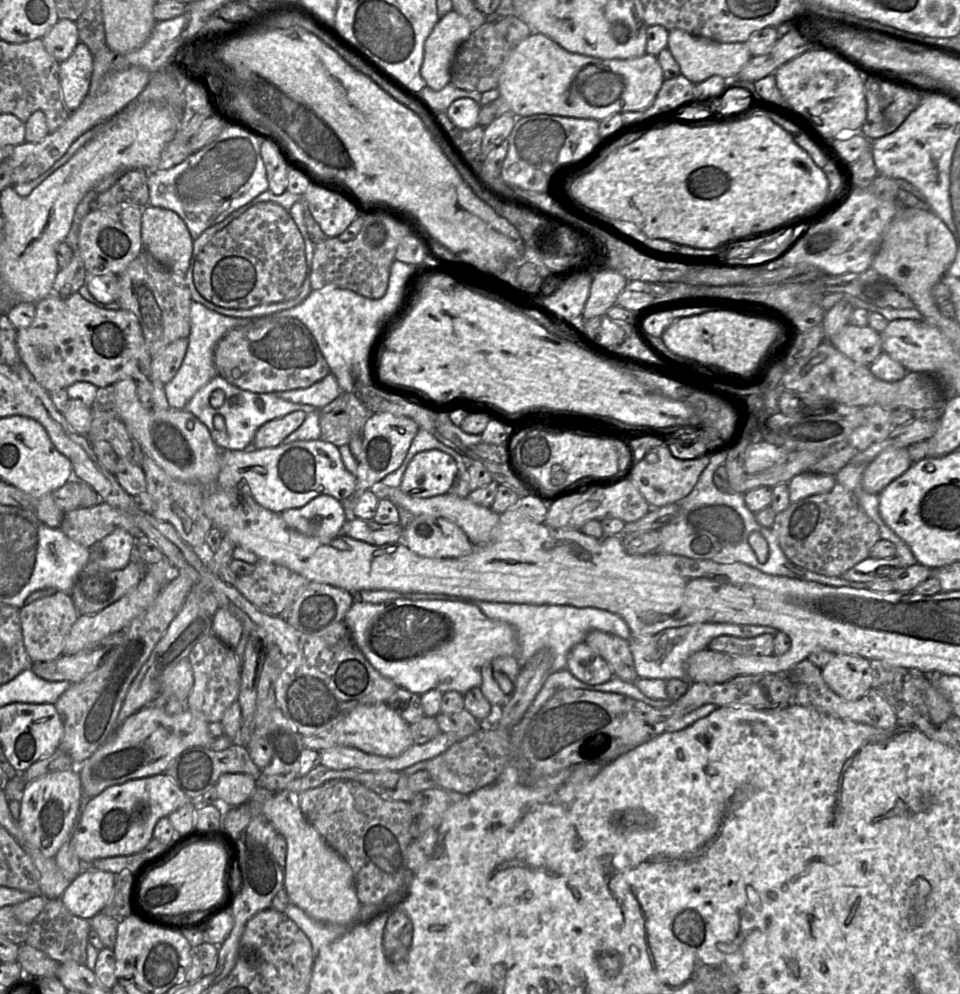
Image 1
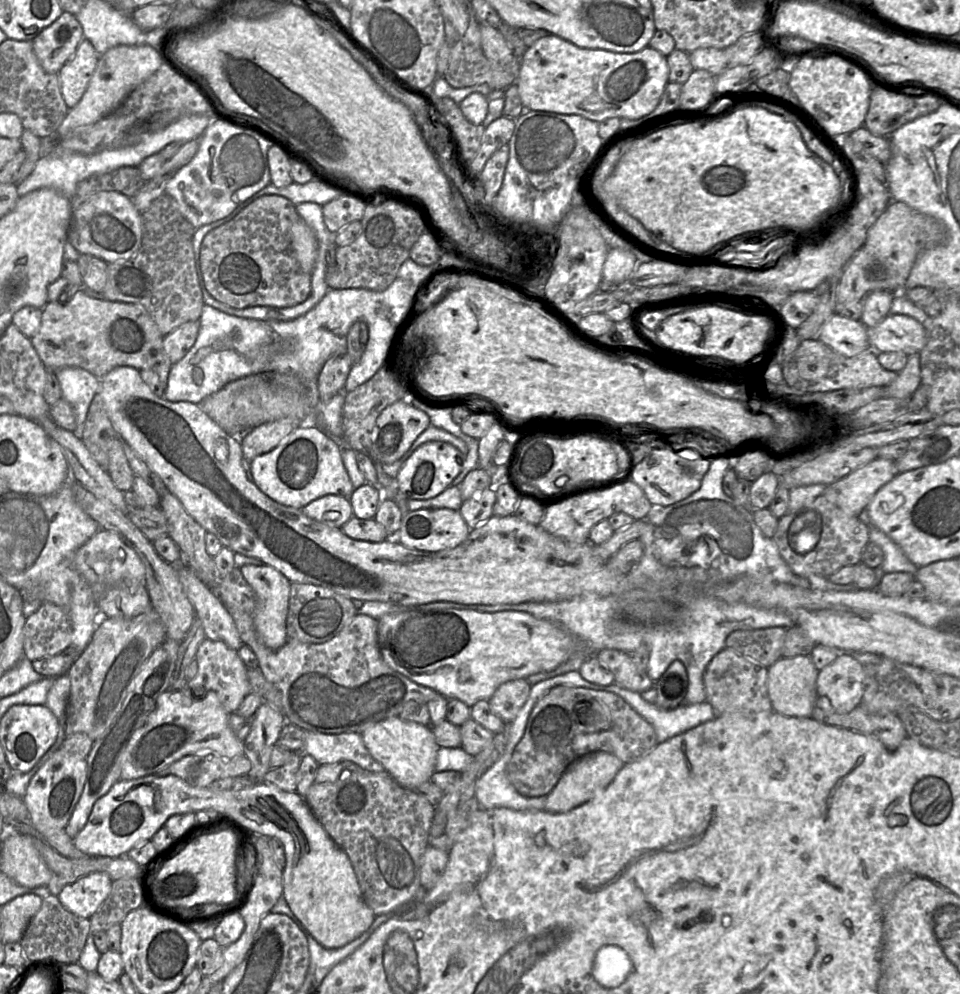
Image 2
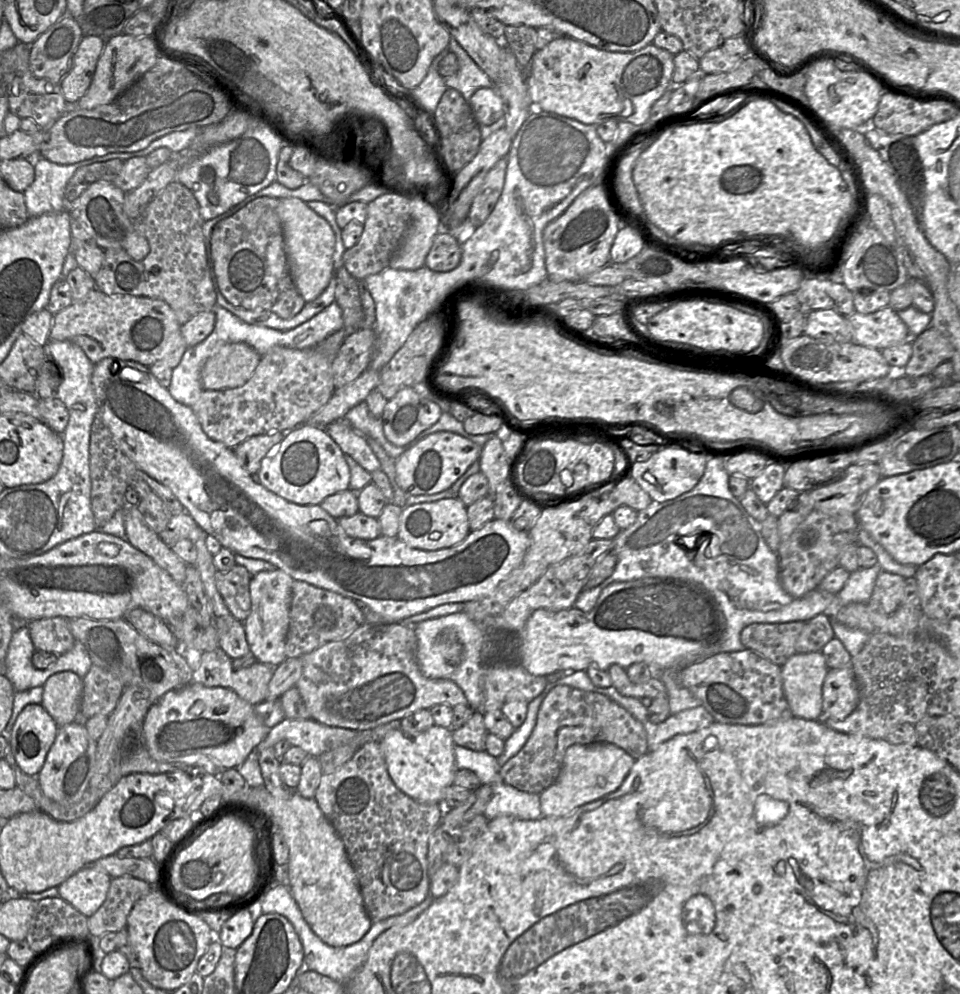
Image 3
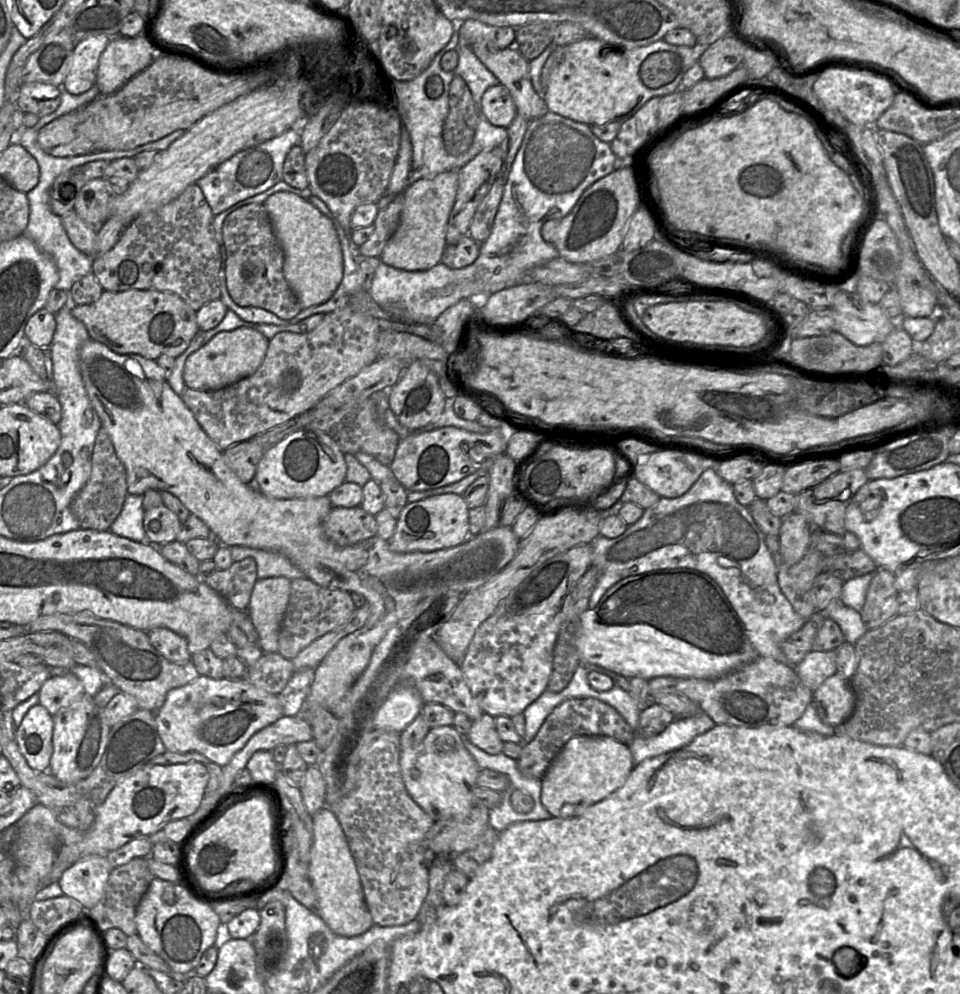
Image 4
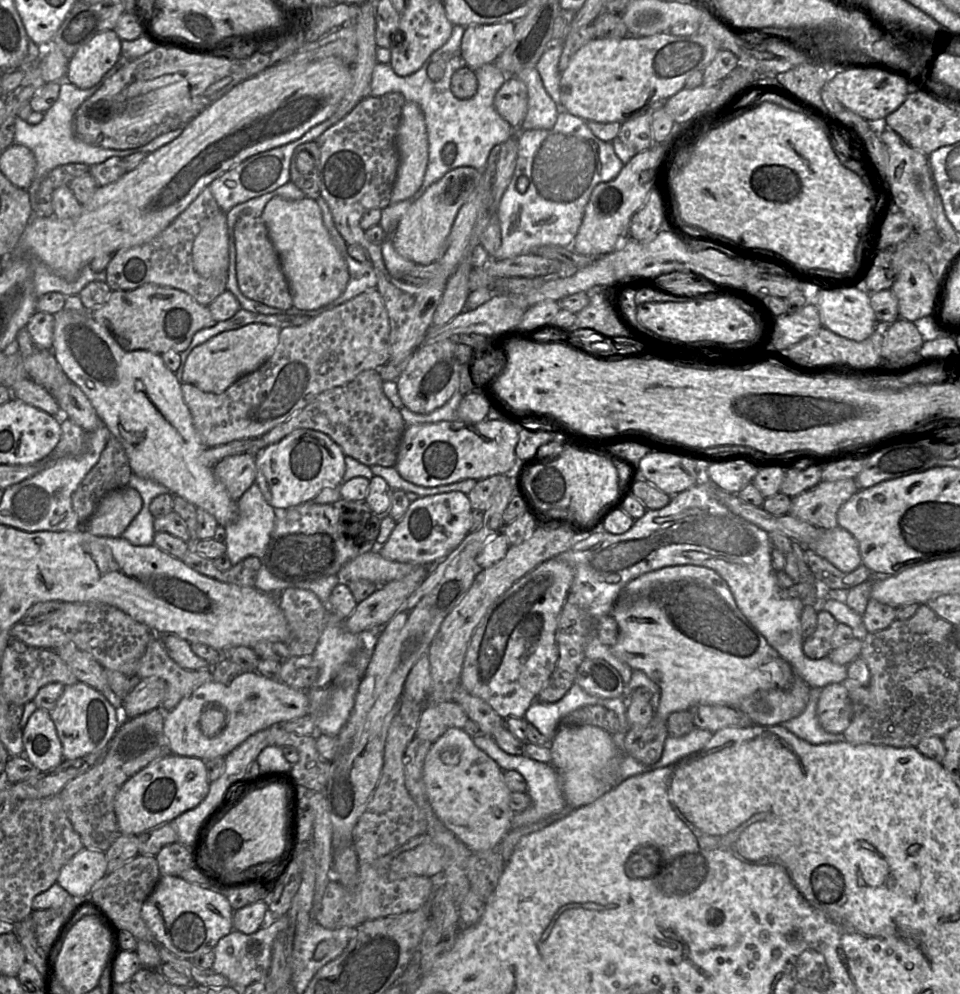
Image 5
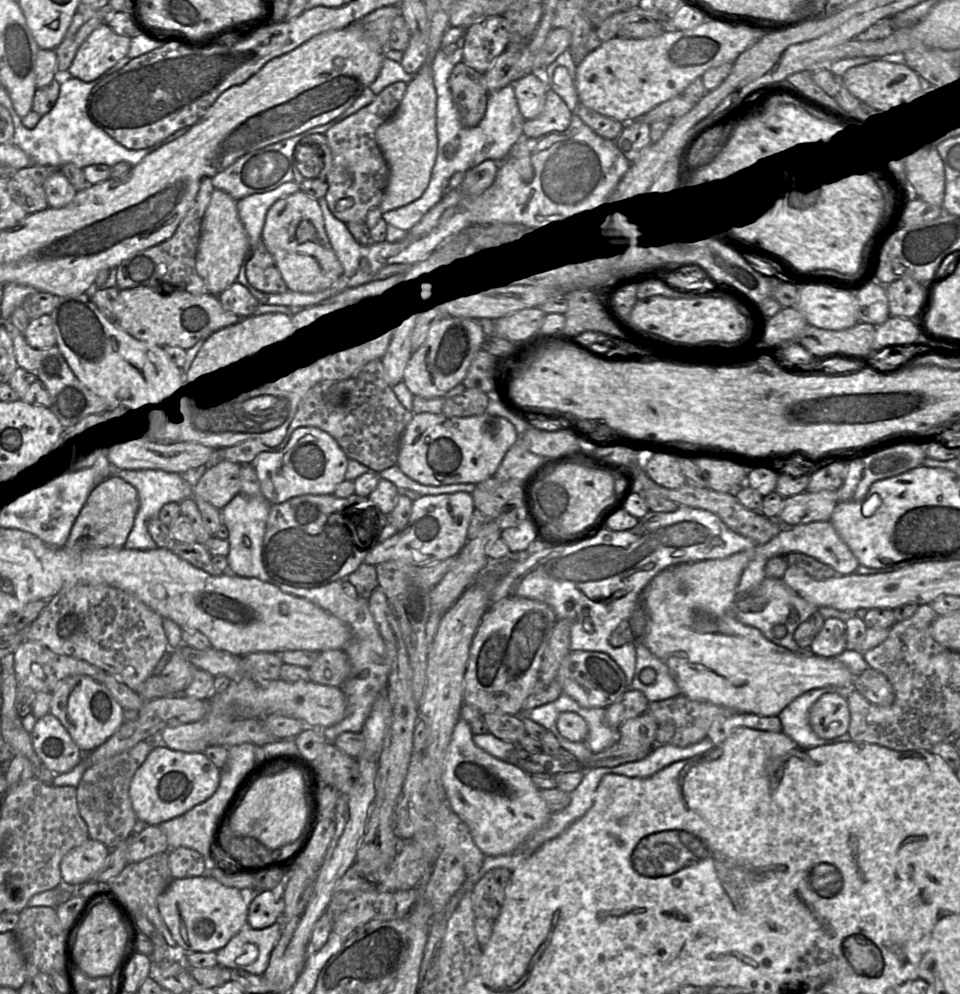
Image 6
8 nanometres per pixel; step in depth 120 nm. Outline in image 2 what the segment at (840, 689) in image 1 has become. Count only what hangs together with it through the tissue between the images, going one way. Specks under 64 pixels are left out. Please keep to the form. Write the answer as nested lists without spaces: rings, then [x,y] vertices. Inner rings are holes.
[[[840,653],[817,676],[818,696],[825,696],[833,710],[847,713],[859,706],[864,693],[864,666],[851,653]]]

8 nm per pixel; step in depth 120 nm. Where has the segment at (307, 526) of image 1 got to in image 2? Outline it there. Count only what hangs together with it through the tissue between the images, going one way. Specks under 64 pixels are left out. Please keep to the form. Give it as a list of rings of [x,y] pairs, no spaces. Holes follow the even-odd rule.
[[[338,495],[320,497],[301,511],[313,520],[337,528],[342,528],[354,516],[349,498]]]

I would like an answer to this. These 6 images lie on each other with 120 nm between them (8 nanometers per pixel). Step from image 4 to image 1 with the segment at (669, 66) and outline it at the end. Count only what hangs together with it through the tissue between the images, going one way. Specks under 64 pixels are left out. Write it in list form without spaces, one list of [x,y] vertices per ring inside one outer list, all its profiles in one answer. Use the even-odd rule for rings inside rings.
[[[532,32],[514,46],[504,65],[497,90],[517,117],[550,114],[601,121],[614,114],[649,108],[664,81],[657,58],[644,54],[633,59],[599,59],[566,51],[549,37]]]

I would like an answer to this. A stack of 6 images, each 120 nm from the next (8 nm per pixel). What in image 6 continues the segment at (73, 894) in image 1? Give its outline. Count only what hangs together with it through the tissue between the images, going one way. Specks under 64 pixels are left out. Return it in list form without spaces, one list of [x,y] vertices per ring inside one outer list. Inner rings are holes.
[[[89,838],[70,850],[61,860],[62,881],[71,885],[91,882],[102,869],[110,849],[103,843]]]

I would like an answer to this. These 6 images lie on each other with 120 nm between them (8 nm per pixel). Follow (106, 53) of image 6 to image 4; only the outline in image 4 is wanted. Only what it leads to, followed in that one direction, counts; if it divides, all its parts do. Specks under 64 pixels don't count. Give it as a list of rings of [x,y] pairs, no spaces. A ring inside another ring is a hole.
[[[98,34],[85,37],[76,44],[63,82],[69,93],[84,93],[95,84],[100,56],[110,40],[106,34]]]

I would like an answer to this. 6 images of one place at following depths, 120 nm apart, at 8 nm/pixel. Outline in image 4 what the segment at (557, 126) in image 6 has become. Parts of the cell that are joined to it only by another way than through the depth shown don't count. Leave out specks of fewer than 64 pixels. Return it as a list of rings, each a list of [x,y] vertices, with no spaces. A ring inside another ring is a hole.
[[[477,42],[471,45],[474,54],[505,86],[515,103],[517,114],[527,120],[541,117],[548,112],[544,98],[533,88],[529,61],[515,46],[501,50]]]

